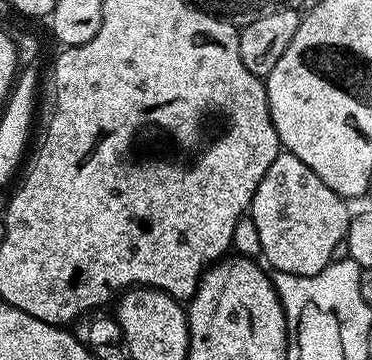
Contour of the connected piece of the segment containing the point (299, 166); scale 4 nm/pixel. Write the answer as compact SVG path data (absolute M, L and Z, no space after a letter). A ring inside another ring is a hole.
M282 150L271 161L271 169L263 173L259 189L255 189L251 217L259 229L259 245L264 262L273 271L292 275L314 275L332 263L339 248L346 242L350 204L335 194L299 157Z

